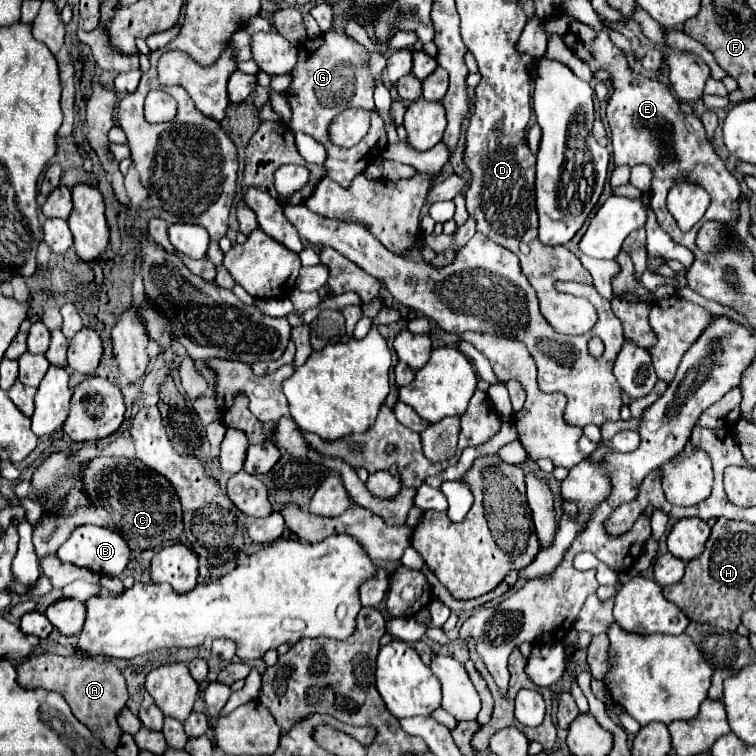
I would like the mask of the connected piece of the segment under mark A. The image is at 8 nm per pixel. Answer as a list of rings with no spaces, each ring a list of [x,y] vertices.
[[[33,655],[29,661],[17,665],[19,683],[27,689],[45,689],[57,691],[69,703],[73,715],[85,723],[93,735],[111,751],[119,745],[123,735],[121,727],[117,725],[117,715],[125,707],[129,695],[127,685],[121,671],[109,659],[81,659],[77,655],[59,657],[59,655]]]

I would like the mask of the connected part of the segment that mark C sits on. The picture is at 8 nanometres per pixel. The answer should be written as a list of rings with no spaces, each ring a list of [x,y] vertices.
[[[95,457],[85,465],[85,491],[93,503],[93,509],[79,509],[71,519],[43,519],[41,525],[33,529],[33,547],[37,559],[43,561],[55,555],[77,525],[93,523],[99,527],[109,527],[129,541],[131,549],[155,549],[165,547],[183,535],[181,525],[181,503],[173,487],[165,477],[147,469],[141,461],[131,461],[125,457]]]

